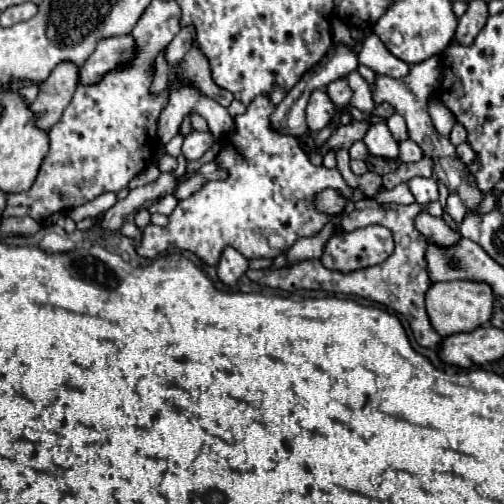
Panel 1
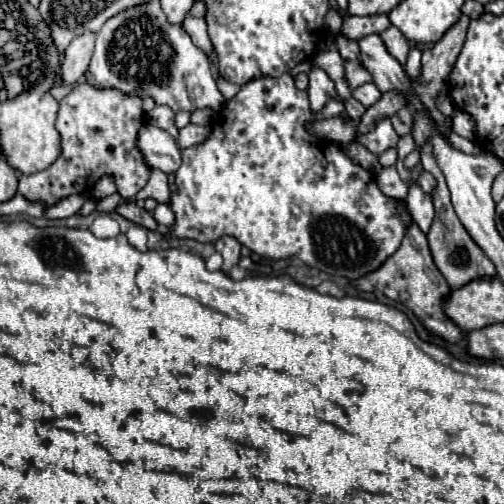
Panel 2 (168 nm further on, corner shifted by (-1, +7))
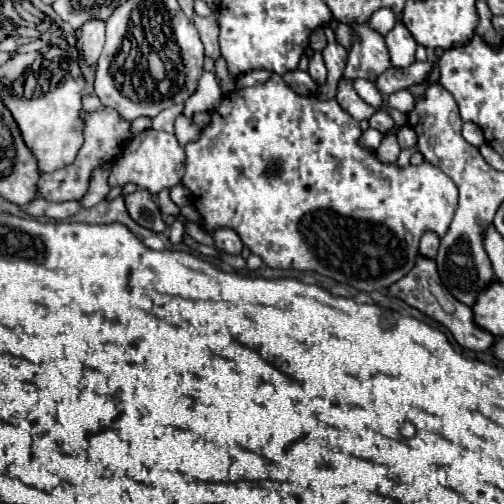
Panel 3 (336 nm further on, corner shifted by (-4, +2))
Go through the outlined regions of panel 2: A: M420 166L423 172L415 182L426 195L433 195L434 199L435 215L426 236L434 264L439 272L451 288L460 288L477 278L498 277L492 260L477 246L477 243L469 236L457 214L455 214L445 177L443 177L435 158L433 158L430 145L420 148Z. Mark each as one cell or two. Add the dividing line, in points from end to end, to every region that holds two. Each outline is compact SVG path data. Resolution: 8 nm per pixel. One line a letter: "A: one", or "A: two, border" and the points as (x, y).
A: two, border (423, 171), (429, 170), (435, 178), (436, 184), (433, 194)

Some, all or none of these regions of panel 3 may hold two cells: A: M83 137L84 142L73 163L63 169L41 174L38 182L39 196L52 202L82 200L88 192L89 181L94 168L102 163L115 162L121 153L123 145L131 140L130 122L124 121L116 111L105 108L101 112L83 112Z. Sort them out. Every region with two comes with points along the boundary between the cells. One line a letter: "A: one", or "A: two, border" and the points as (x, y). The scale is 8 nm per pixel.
A: one

